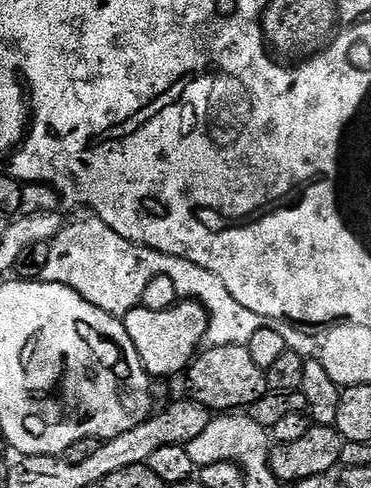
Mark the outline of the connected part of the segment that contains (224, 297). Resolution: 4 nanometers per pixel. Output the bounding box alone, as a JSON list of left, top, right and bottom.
[42,219,266,348]

